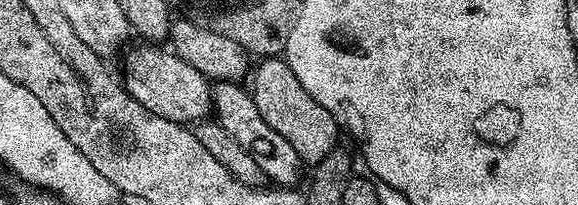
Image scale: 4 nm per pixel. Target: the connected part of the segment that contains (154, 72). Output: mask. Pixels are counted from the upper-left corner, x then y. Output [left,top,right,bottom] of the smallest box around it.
[123,43,213,123]

